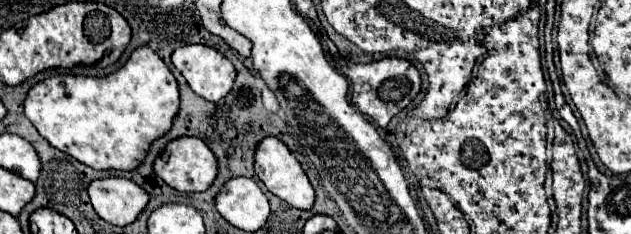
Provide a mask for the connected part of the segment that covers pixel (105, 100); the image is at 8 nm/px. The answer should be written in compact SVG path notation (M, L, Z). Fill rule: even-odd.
M148 45L138 47L126 65L108 77L48 77L36 83L24 101L24 115L52 147L96 171L134 171L152 141L172 127L178 109L176 77Z

